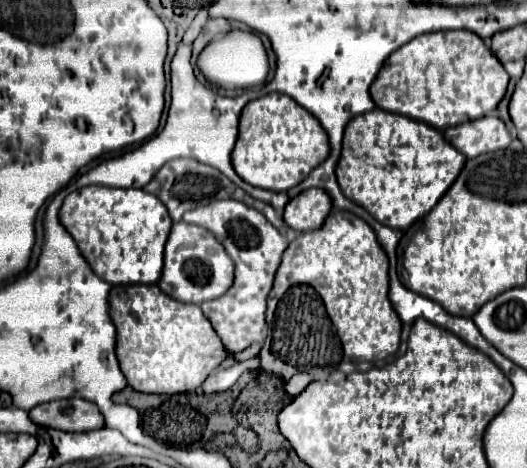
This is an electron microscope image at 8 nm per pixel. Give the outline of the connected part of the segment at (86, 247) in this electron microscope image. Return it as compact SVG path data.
M85 186L71 192L61 210L61 224L77 242L91 270L109 284L157 284L171 218L163 202L139 188Z

